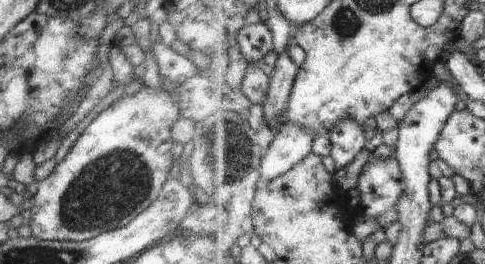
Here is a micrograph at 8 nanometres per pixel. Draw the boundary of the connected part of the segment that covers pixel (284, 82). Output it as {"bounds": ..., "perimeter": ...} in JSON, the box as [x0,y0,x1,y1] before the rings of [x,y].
{"bounds":[265,47,299,137],"perimeter":[[[288,47],[278,57],[271,78],[268,101],[265,103],[265,117],[272,134],[276,137],[285,121],[283,116],[291,102],[291,95],[299,74],[299,67],[288,55]]]}

